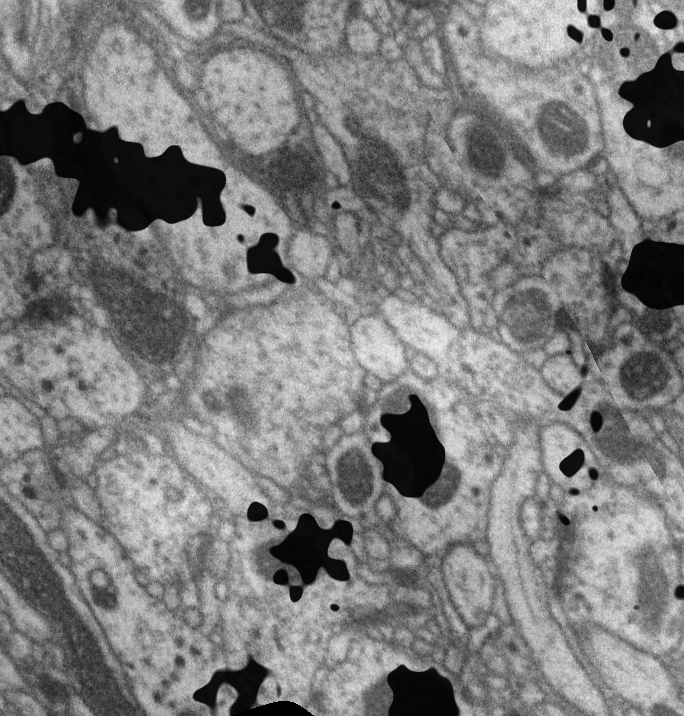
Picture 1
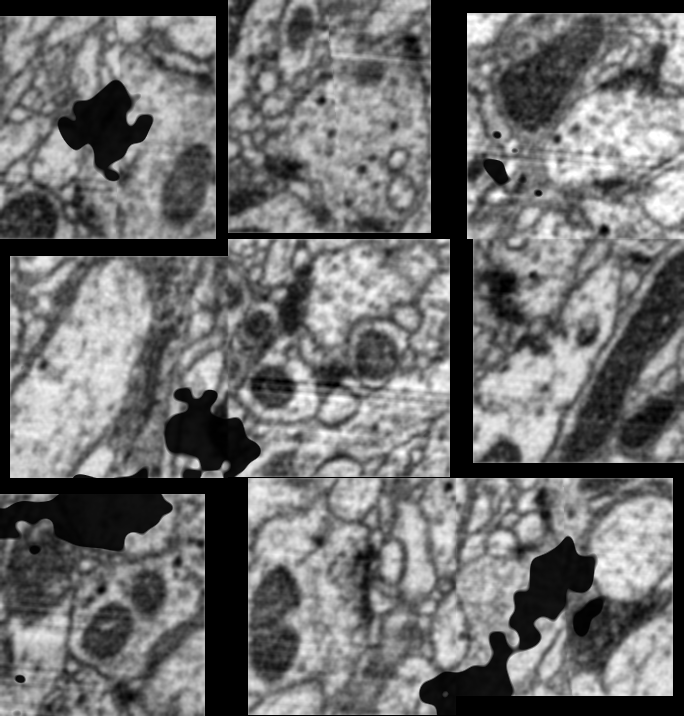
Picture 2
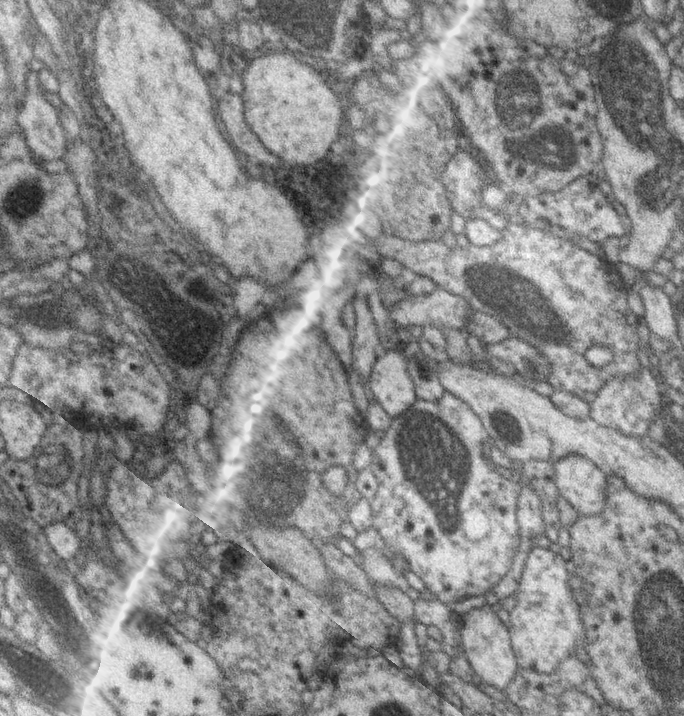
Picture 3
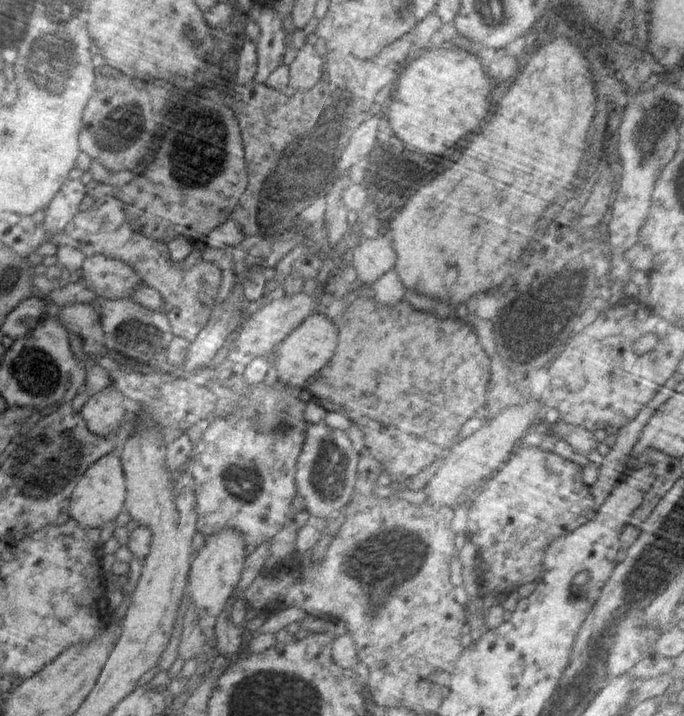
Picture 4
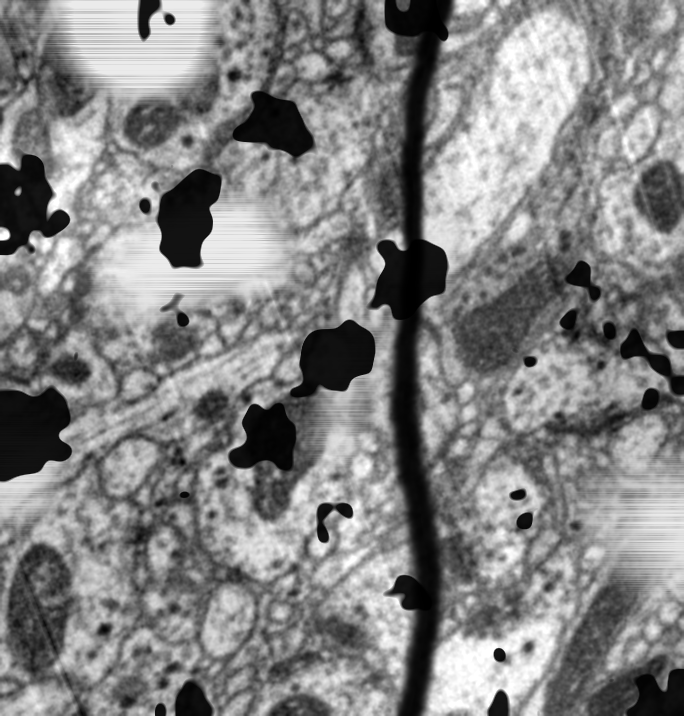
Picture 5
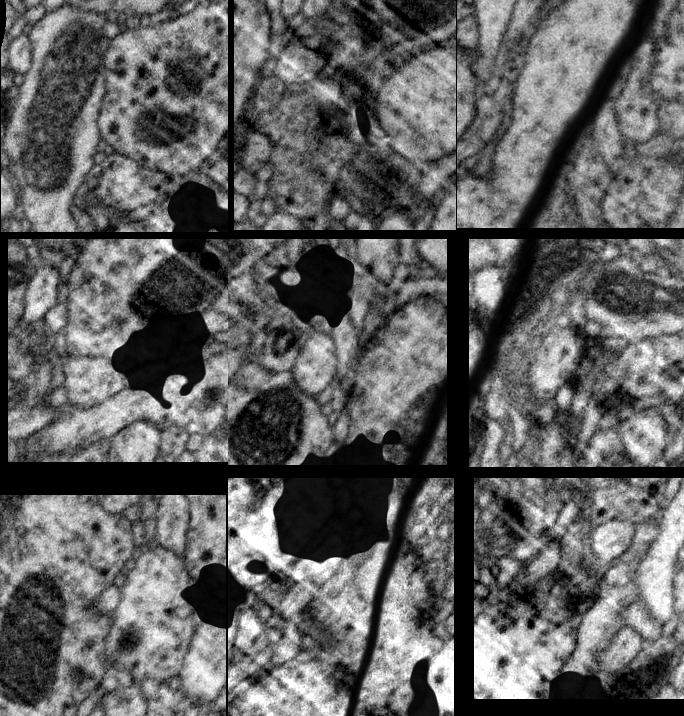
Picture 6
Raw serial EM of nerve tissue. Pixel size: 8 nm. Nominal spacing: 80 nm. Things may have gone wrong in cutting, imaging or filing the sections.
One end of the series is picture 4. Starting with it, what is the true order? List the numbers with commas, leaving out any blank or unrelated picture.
4, 1, 2, 5, 3, 6

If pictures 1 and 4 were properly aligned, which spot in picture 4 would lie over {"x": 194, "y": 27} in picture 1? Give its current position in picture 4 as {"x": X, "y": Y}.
{"x": 489, "y": 25}

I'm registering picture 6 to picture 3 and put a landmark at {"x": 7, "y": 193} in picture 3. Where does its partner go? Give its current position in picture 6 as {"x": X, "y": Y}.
{"x": 679, "y": 174}

